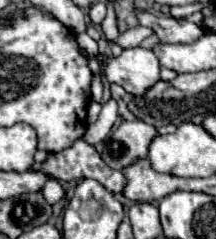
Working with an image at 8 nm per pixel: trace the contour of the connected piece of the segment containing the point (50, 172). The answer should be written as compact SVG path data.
M84 139L74 141L74 145L58 151L58 153L50 153L46 157L46 161L40 163L38 171L48 177L54 177L58 181L92 177L92 179L100 181L112 193L122 193L122 189L126 185L124 175L116 169L110 169L102 161L98 151L92 145L88 145Z

